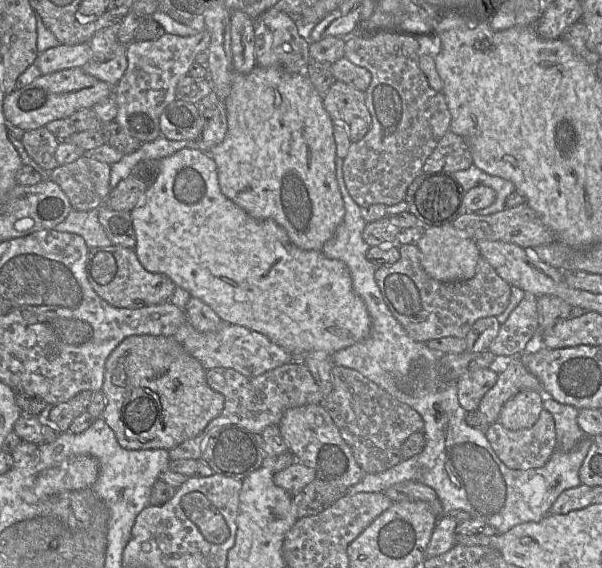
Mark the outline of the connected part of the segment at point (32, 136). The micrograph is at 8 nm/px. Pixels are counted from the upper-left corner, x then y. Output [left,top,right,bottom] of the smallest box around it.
[22,126,60,171]

